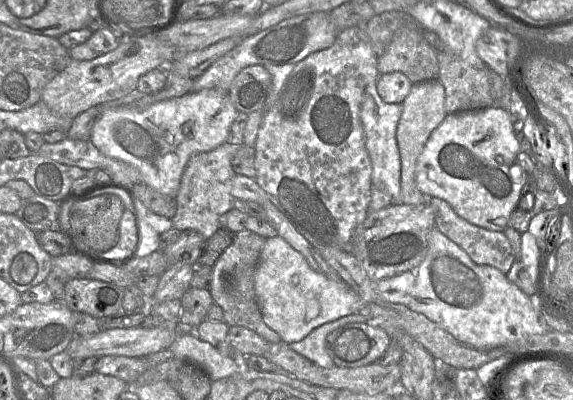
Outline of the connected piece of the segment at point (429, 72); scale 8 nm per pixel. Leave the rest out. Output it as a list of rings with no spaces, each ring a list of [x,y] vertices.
[[[414,20],[406,21],[397,29],[378,58],[378,70],[380,74],[401,72],[413,85],[438,79],[437,54]]]

